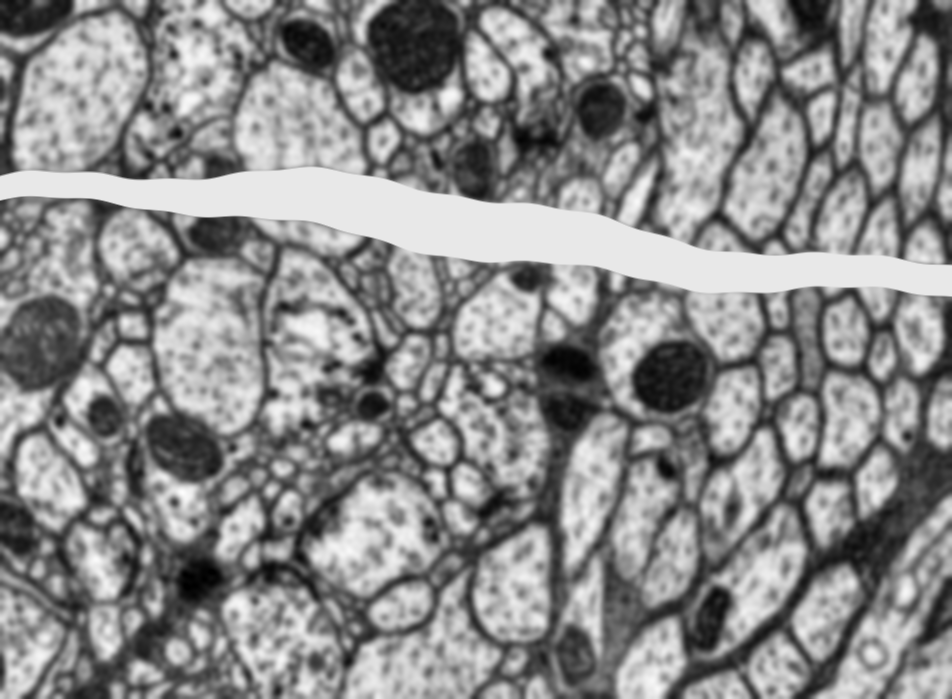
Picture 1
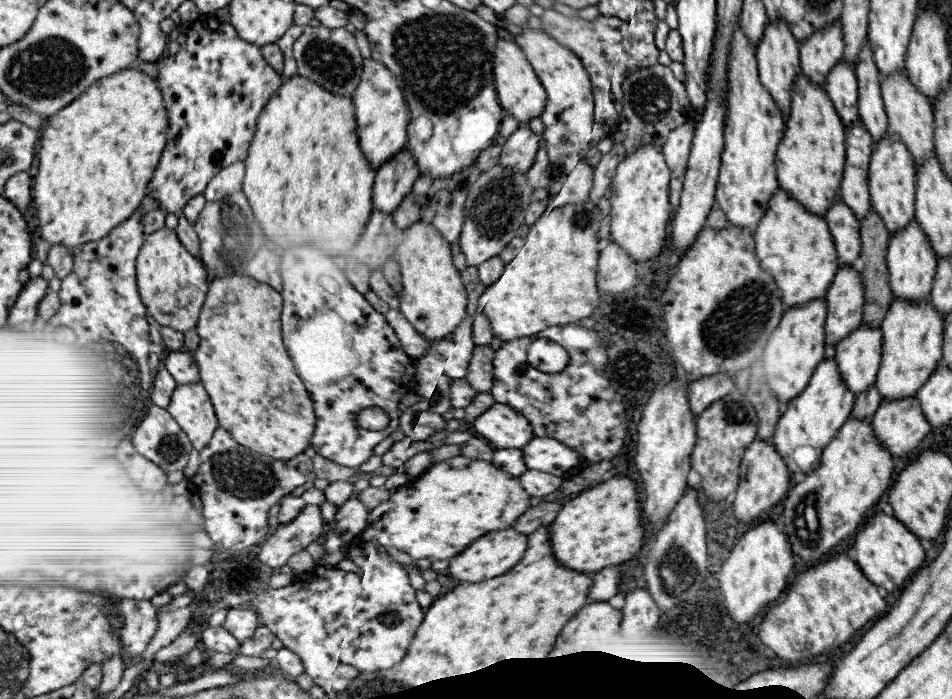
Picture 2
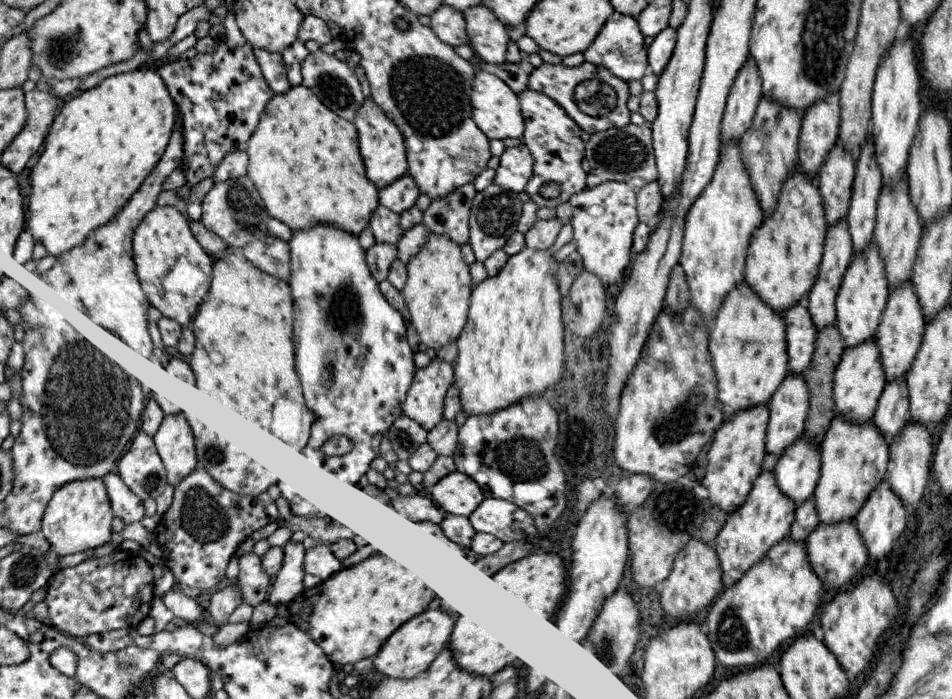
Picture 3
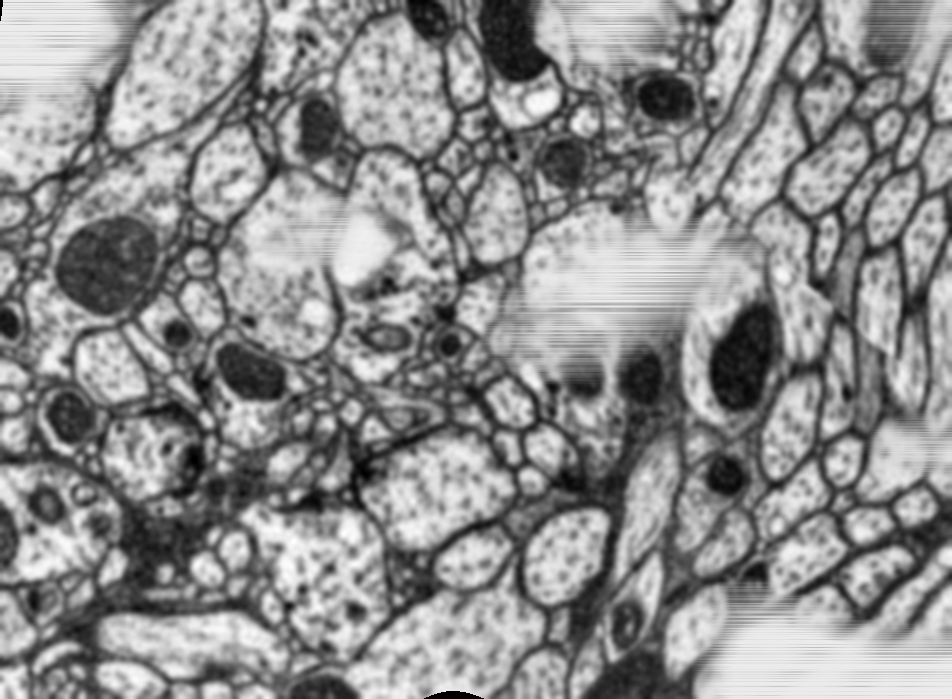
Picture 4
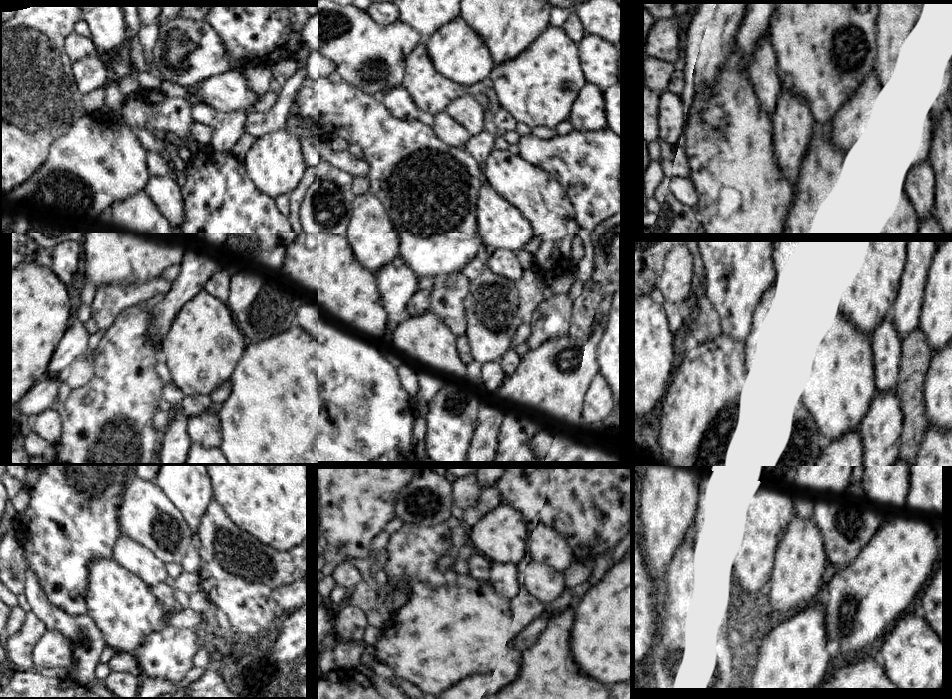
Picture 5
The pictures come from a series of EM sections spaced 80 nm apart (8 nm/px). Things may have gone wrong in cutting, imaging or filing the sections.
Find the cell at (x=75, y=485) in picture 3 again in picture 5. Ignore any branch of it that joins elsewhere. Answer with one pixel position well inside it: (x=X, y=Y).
(x=127, y=610)

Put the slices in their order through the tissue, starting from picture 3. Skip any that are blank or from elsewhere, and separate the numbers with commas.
3, 4, 2, 1, 5

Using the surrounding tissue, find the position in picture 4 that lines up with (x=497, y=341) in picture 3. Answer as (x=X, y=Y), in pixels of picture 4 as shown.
(x=556, y=266)

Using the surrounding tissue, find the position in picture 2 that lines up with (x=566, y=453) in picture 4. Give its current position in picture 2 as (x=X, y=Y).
(x=565, y=452)

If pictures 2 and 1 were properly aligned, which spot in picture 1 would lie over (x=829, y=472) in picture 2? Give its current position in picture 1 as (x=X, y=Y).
(x=736, y=578)

